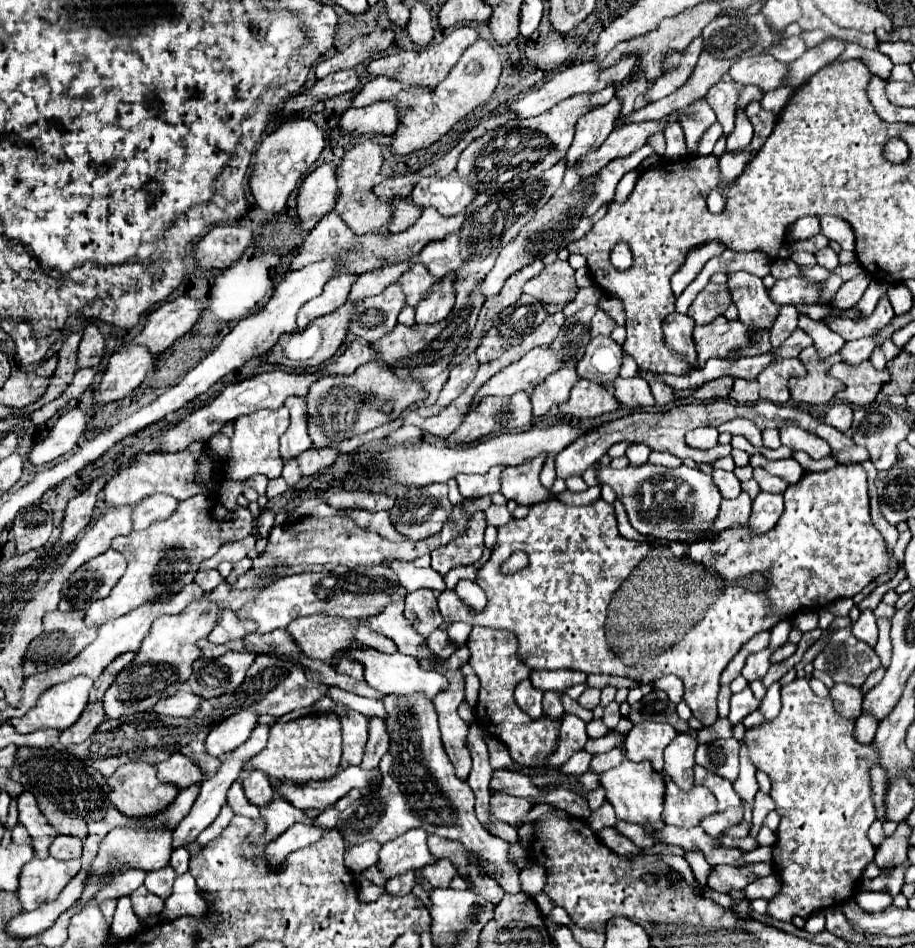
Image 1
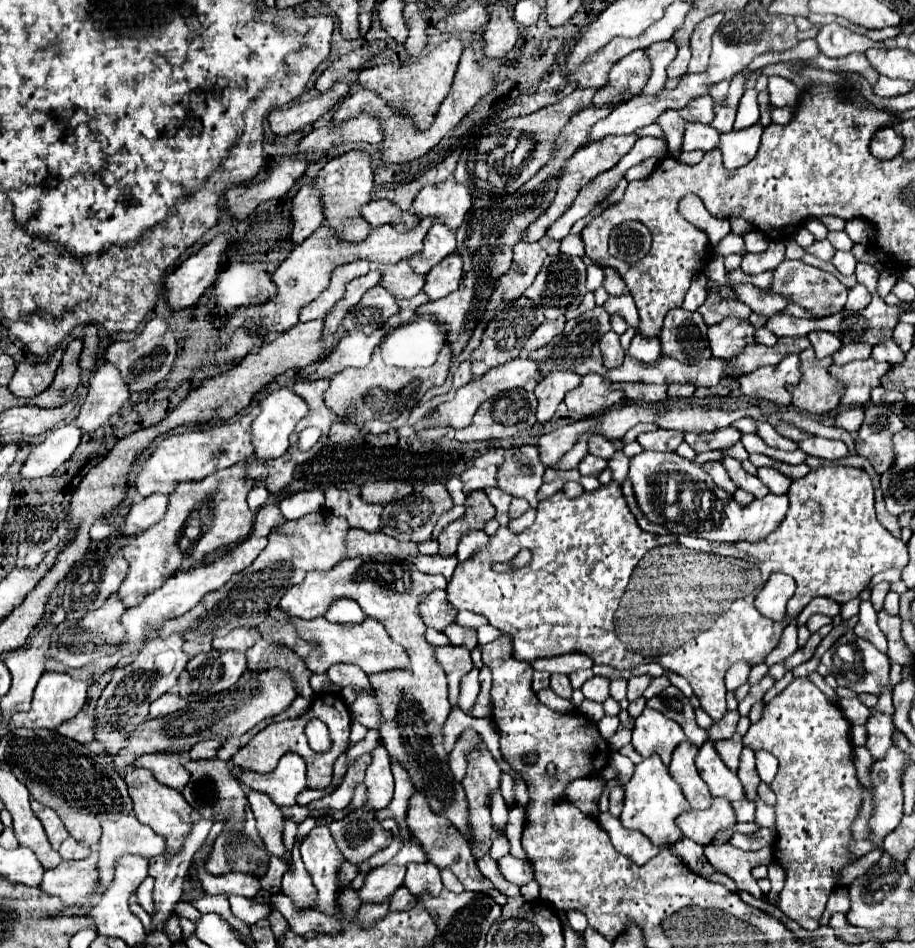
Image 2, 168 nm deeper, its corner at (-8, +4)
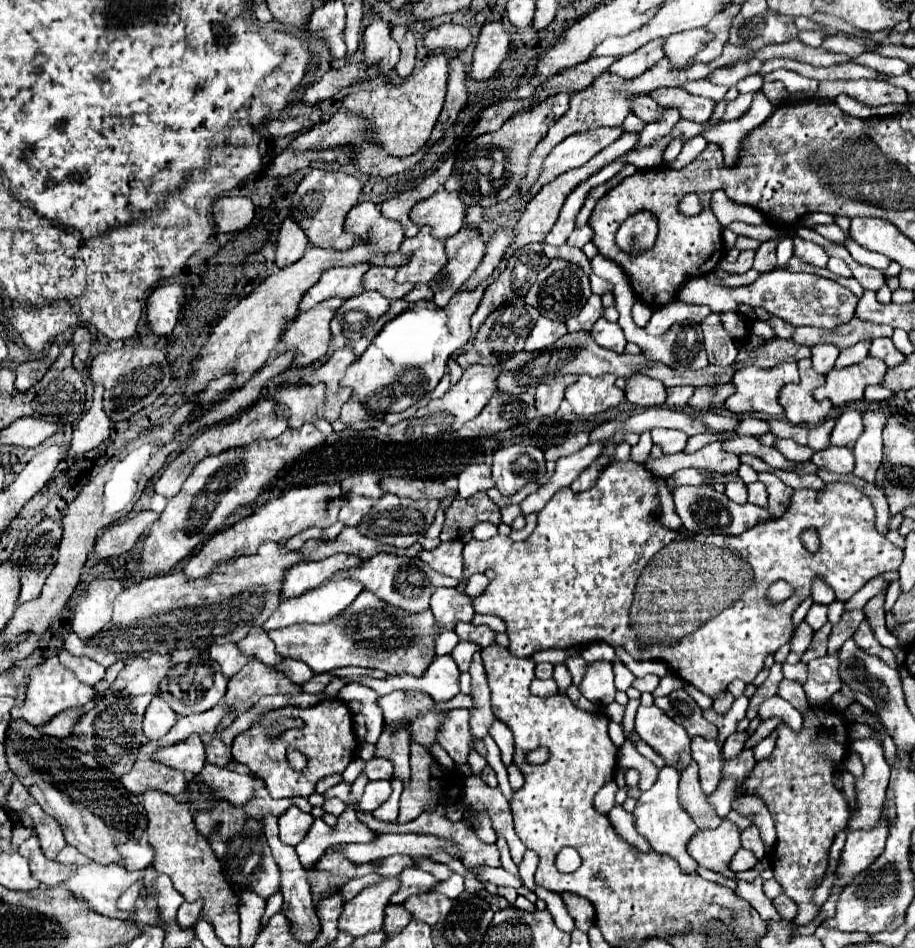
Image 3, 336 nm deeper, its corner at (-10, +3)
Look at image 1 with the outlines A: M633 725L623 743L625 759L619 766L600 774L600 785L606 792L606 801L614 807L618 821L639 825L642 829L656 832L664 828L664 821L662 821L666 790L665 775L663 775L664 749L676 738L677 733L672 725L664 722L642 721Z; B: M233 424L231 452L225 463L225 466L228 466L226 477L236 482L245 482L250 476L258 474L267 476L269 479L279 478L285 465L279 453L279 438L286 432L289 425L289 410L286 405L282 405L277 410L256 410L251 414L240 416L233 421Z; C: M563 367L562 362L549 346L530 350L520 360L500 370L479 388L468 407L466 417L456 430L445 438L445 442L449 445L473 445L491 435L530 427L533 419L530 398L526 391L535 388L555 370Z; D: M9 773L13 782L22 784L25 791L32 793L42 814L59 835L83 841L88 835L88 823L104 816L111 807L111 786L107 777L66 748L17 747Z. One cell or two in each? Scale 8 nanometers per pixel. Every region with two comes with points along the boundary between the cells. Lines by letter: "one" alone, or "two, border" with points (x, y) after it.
A: two, border (625, 759), (632, 761), (646, 759), (655, 769), (662, 773)
B: one
C: two, border (525, 392), (518, 390), (508, 396), (486, 395), (467, 413)
D: one

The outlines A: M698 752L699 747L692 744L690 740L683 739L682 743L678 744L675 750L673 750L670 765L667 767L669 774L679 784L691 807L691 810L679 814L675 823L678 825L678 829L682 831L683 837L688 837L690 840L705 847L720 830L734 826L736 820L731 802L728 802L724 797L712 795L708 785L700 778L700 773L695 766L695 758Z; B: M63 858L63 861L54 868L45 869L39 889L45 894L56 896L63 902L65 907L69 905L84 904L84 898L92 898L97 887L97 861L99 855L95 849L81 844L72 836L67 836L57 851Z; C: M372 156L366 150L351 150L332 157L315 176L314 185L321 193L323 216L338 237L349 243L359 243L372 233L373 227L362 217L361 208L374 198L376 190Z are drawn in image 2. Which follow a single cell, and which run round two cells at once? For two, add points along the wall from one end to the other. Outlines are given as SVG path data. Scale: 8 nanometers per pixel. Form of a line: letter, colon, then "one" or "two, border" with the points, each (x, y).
A: two, border (713, 795), (708, 807), (691, 809)
B: two, border (92, 849), (86, 857), (63, 860)
C: one

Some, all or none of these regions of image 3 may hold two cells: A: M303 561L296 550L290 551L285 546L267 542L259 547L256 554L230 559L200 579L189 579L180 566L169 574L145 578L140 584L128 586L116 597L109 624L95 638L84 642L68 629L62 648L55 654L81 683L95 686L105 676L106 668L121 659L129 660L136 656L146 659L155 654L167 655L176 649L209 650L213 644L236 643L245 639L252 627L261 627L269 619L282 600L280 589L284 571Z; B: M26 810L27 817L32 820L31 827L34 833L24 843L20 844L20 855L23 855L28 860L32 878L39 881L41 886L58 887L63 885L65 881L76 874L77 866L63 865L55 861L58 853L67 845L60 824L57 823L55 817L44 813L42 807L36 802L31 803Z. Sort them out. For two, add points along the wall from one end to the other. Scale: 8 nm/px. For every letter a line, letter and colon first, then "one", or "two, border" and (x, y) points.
A: two, border (62, 647), (74, 655), (86, 655), (105, 668)
B: two, border (34, 833), (39, 842), (40, 850), (48, 858), (54, 860)

